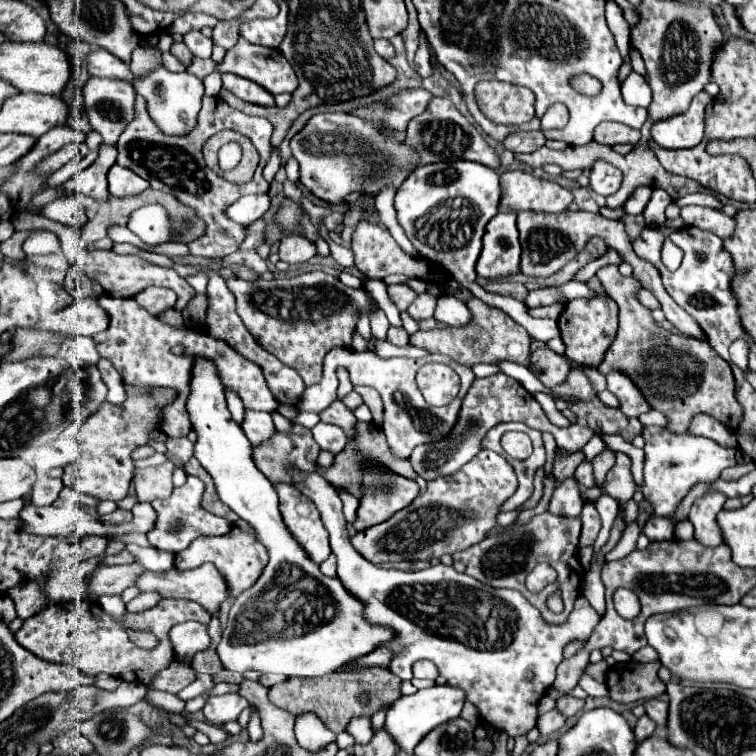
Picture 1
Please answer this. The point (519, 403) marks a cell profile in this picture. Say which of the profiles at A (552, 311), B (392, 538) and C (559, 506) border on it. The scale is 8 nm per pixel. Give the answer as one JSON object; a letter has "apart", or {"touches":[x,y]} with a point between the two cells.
{"A":"apart","B":{"touches":[454,472]},"C":"apart"}

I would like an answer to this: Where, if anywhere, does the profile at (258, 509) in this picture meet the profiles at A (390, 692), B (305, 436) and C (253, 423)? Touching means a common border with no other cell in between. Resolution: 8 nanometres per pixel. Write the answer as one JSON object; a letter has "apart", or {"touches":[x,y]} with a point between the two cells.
{"A":{"touches":[324,674]},"B":{"touches":[259,468]},"C":{"touches":[246,436]}}

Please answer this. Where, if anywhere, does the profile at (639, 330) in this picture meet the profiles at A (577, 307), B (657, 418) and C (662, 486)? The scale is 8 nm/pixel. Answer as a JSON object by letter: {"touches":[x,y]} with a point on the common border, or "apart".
{"A":{"touches":[618,316]},"B":{"touches":[663,414]},"C":{"touches":[675,432]}}

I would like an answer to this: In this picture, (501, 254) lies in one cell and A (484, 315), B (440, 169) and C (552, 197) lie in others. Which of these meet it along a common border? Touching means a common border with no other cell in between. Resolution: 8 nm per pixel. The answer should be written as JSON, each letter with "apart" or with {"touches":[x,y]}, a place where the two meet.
{"A":"apart","B":{"touches":[481,245]},"C":{"touches":[508,211]}}

